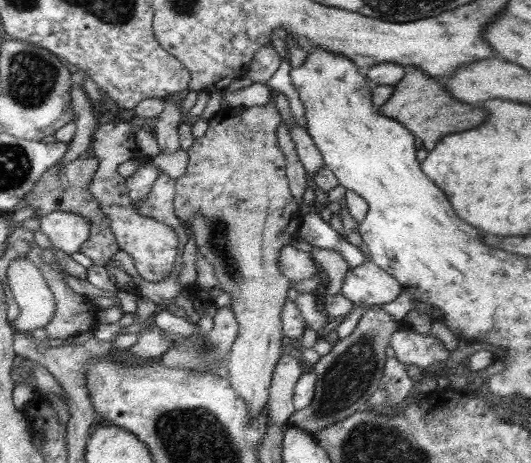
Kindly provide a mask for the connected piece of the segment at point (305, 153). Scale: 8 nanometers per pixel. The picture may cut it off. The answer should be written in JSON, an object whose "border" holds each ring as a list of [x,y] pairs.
{"border":[[[291,120],[291,125],[288,126],[289,134],[295,142],[296,151],[299,157],[299,161],[303,163],[305,172],[314,178],[315,173],[325,166],[321,152],[315,146],[311,135],[305,127],[301,127],[296,120]]]}

